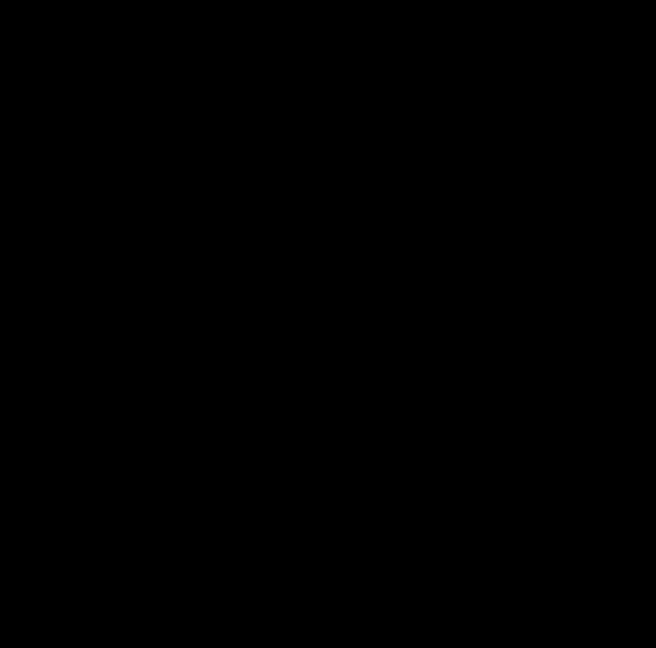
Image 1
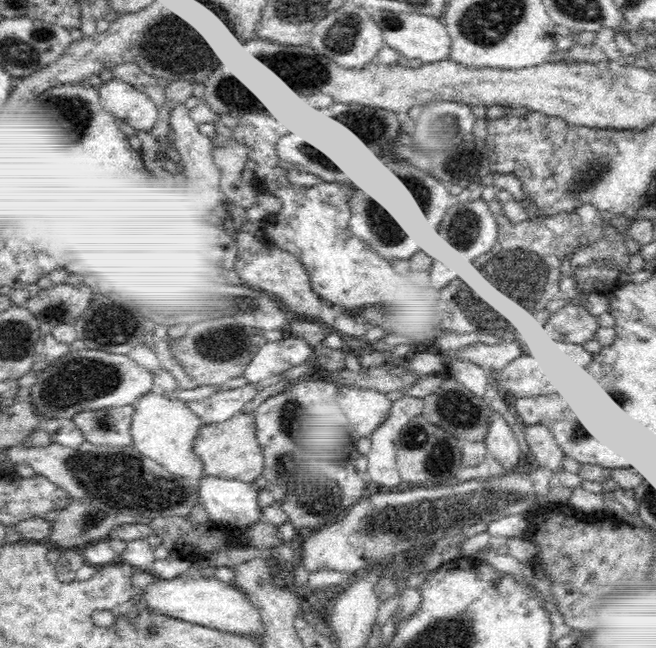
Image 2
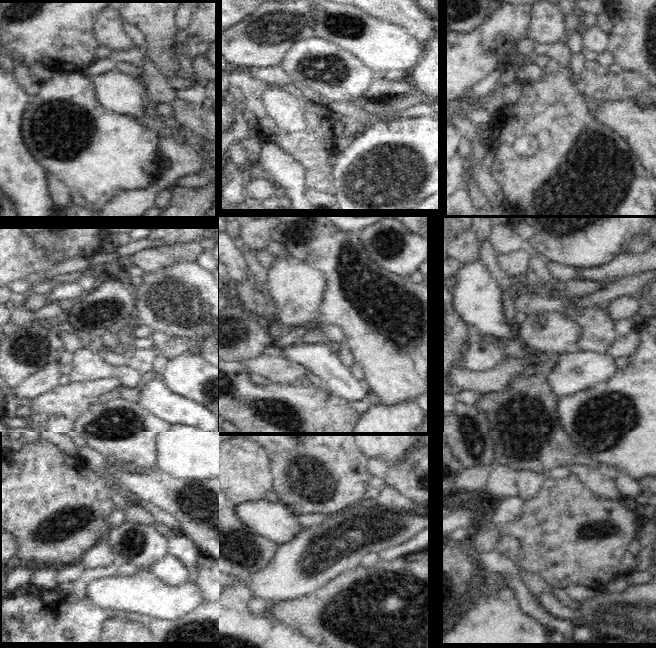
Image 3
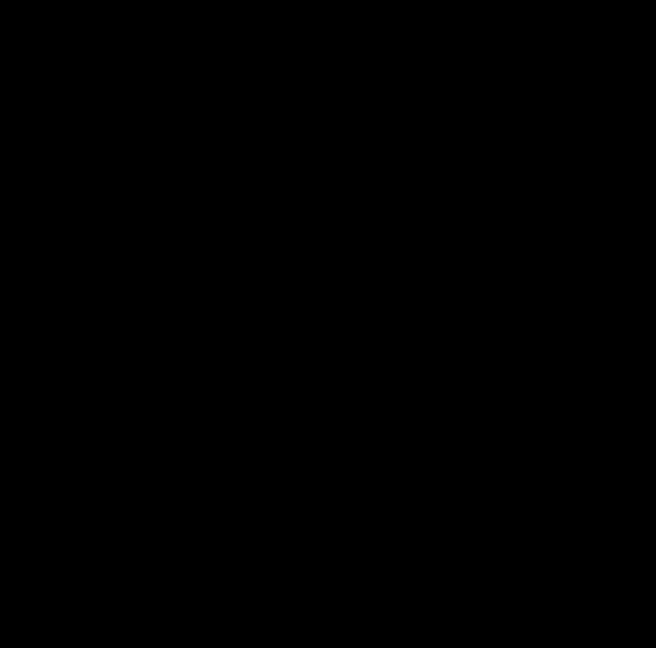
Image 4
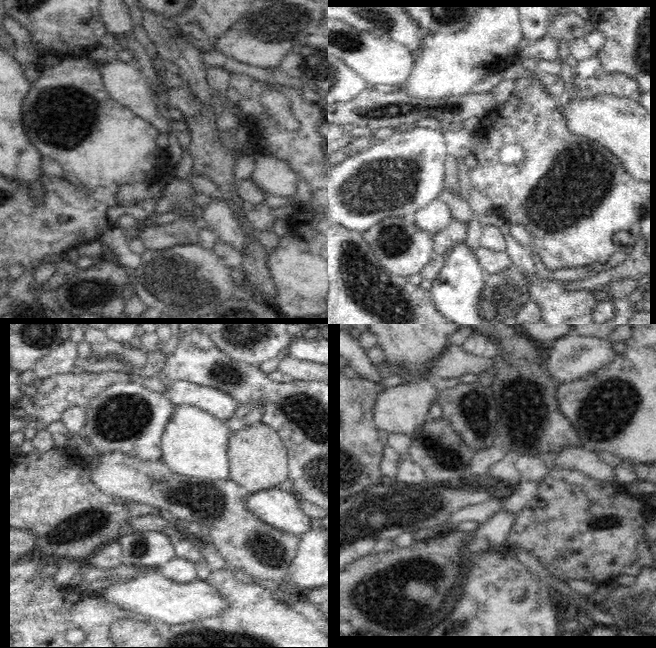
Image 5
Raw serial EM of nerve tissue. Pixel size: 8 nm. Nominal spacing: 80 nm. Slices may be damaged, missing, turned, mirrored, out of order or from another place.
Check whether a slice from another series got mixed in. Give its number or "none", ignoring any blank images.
none

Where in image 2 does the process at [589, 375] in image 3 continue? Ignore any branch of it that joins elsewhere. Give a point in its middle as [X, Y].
[530, 376]

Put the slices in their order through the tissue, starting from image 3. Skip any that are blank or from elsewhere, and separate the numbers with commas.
3, 5, 2

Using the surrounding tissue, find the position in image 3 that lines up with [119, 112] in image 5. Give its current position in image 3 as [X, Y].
[116, 122]

